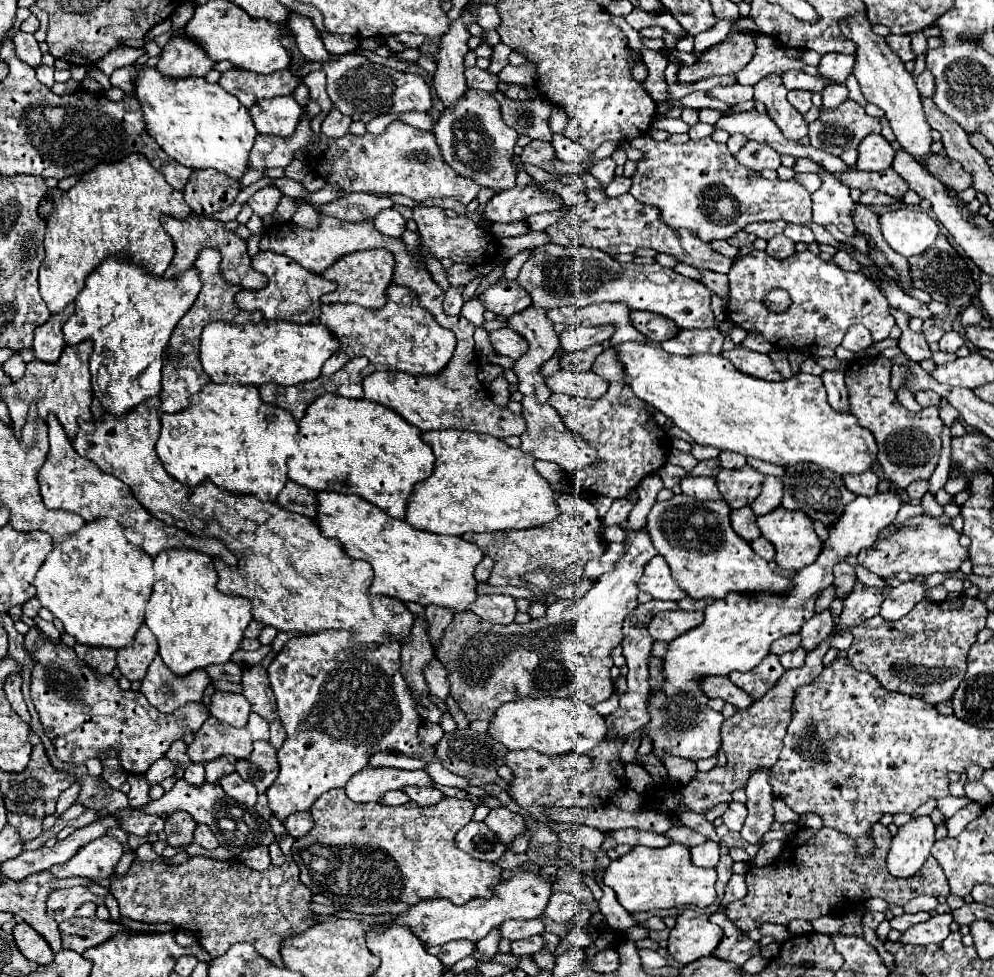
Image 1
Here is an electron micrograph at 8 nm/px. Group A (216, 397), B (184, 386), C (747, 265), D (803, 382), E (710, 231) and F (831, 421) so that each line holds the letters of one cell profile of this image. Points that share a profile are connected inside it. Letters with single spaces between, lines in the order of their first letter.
A
B
C
D F
E

